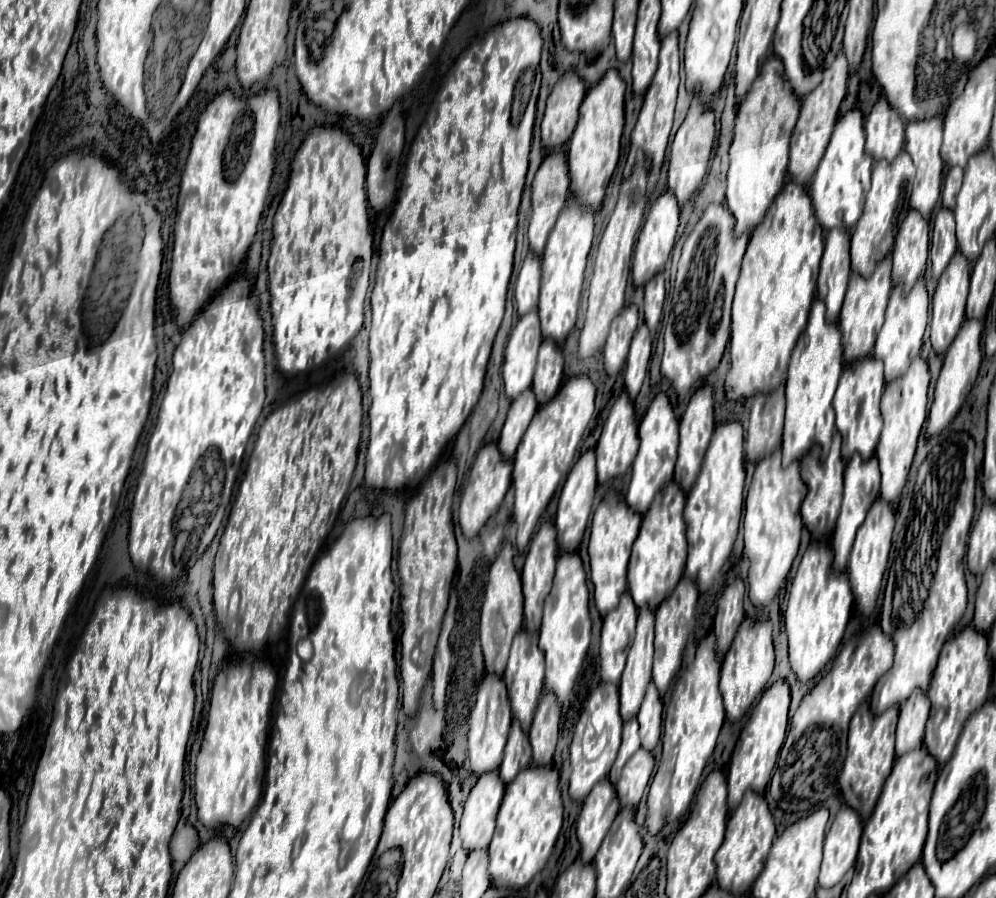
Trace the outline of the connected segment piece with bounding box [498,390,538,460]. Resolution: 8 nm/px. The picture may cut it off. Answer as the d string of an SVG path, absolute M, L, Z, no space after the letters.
M526 390L512 402L504 428L502 428L502 434L500 434L500 442L498 442L498 450L502 452L504 460L514 458L516 446L520 444L520 438L524 436L524 430L528 428L530 420L534 418L536 410L538 410L538 402L536 402L536 396L532 394L532 390Z

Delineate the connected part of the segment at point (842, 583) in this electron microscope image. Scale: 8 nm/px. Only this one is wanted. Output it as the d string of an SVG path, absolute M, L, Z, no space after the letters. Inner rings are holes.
M826 542L810 544L792 580L790 600L784 614L790 664L802 684L810 682L816 674L820 674L826 668L826 664L836 656L838 646L846 632L850 610L852 610L852 590L848 574L844 572L840 574L832 568L832 550Z

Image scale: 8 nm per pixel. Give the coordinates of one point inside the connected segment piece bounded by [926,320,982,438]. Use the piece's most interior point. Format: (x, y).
(962, 362)

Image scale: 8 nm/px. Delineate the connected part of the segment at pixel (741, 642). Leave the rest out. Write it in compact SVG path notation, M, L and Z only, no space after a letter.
M744 620L728 654L722 662L720 672L720 694L724 698L728 722L740 722L752 708L756 698L764 692L774 670L774 644L772 644L772 624L770 622L750 622Z

